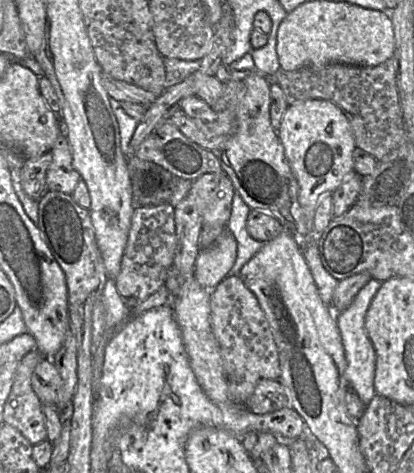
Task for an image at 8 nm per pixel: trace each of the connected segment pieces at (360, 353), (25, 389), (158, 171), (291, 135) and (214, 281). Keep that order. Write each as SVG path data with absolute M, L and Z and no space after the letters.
M371 278L366 285L359 290L352 303L345 310L335 313L347 361L345 376L349 385L356 391L360 400L365 405L367 405L376 394L374 389L376 351L365 329L365 315L381 284L381 281Z
M36 348L21 360L3 410L3 422L17 429L31 445L47 439L42 403L31 385L32 373L44 358Z
M136 155L128 159L128 170L136 206L155 207L169 203L177 180L169 171Z
M308 99L288 105L277 135L287 162L298 183L298 203L306 217L309 233L306 242L317 242L313 220L321 194L333 192L354 171L353 151L356 148L352 128L343 111L333 102Z
M226 229L212 246L200 250L195 264L196 281L205 289L214 289L227 277L236 256L237 242Z

